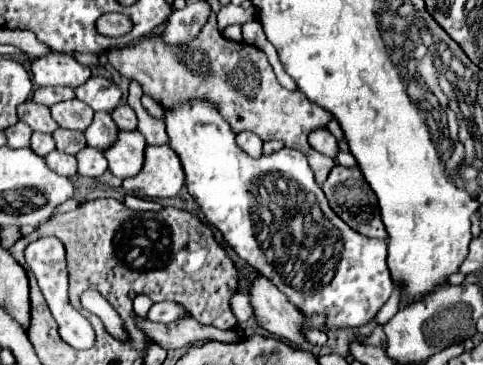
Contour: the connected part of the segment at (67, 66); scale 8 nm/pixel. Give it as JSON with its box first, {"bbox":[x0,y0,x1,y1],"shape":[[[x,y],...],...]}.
{"bbox":[31,54,91,88],"shape":[[[45,54],[31,62],[37,86],[69,86],[77,88],[91,78],[91,70],[67,54]]]}

